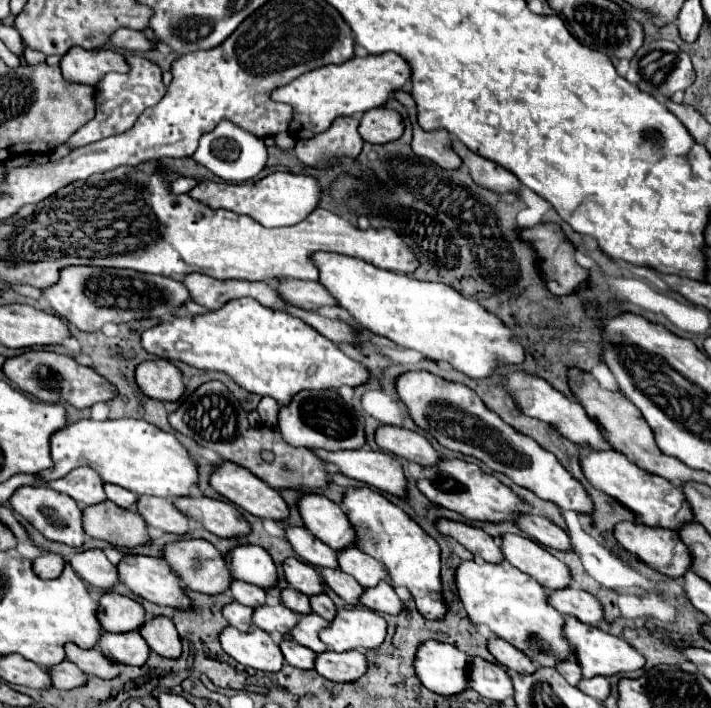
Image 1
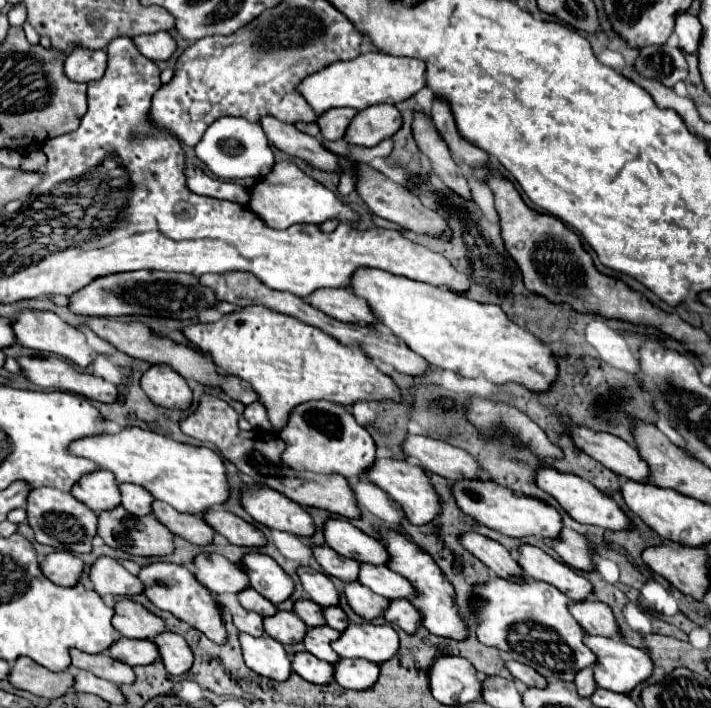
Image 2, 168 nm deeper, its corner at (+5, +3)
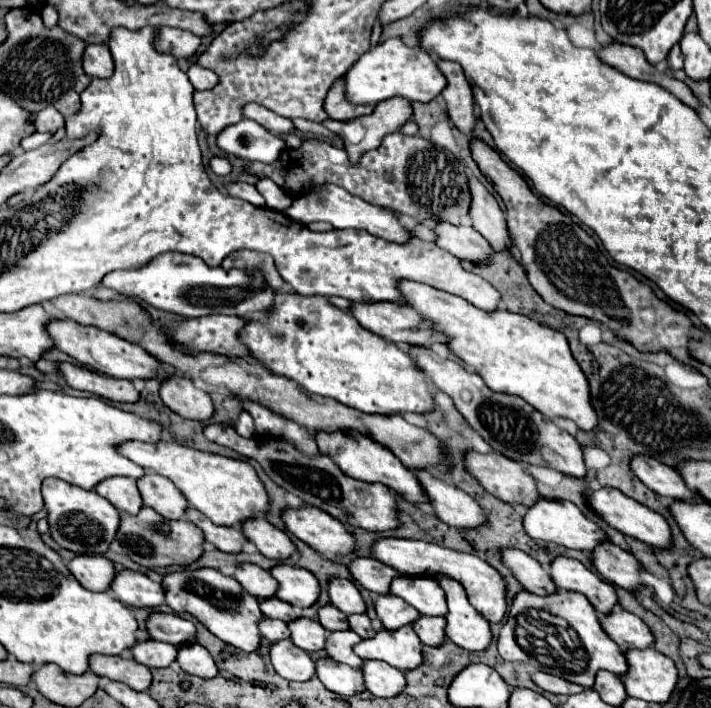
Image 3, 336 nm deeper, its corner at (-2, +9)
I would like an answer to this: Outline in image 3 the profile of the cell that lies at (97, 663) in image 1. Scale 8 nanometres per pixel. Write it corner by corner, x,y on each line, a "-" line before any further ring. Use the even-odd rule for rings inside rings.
91,655
89,659
91,659
89,669
95,675
101,675
113,681
123,681
135,691
147,691
151,685
151,671
133,659
125,659
121,655
115,655
115,657

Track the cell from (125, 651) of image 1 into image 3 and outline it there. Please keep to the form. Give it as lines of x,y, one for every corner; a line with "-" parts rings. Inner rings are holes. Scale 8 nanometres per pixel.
137,641
131,649
131,655
135,661
147,665
147,667
169,667
177,657
177,647
167,645
161,641

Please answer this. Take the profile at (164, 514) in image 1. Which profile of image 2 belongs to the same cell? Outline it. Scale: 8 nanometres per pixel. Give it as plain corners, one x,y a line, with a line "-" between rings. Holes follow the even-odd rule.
154,501
154,517
174,535
184,537
194,545
210,545
214,541
216,531
198,515
184,515
174,507
168,507
168,503

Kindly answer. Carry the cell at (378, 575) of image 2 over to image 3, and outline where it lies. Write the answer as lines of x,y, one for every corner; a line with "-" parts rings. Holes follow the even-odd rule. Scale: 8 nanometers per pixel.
399,575
391,581
391,593
405,599
421,615
445,615
445,593
439,583
431,577
409,577

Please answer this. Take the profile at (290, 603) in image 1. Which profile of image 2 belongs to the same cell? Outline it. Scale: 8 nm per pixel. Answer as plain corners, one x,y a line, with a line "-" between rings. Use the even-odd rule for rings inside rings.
308,599
296,601
294,613
296,613
308,627
322,627
322,625
326,625
326,623
324,623
322,607
316,605
316,603
312,603
312,601
308,601

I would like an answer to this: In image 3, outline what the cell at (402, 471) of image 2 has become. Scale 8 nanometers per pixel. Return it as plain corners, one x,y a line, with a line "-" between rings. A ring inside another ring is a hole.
413,469
413,473
425,489
433,513
439,521
463,529
479,527
485,521
481,507
459,487
445,483
425,469

